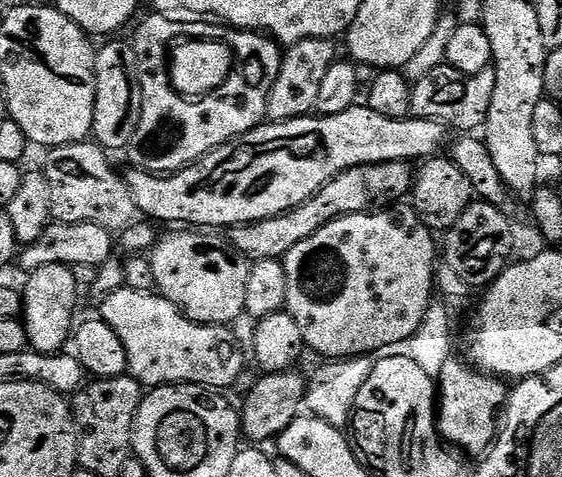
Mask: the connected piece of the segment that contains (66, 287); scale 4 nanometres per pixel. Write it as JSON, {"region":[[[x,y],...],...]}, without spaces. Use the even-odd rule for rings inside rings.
{"region":[[[48,264],[42,268],[35,269],[28,273],[29,281],[23,284],[23,323],[25,333],[29,339],[28,347],[35,352],[47,352],[56,354],[70,343],[71,333],[75,328],[73,311],[77,308],[77,291],[79,285],[73,276],[73,269],[67,264]]]}

